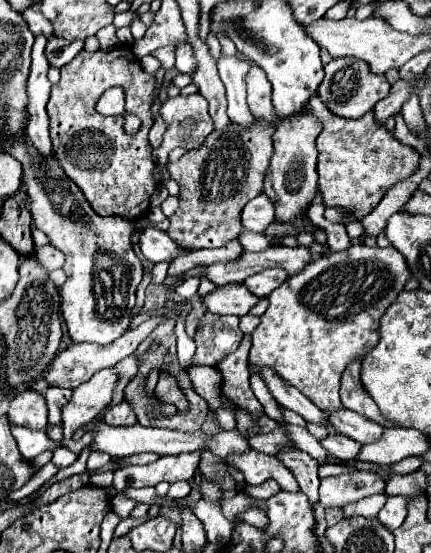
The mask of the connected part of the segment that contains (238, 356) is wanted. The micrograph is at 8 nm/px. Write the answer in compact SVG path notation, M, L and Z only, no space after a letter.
M245 335L239 347L223 357L219 365L215 365L223 375L223 393L237 407L247 411L253 419L263 415L261 403L255 399L249 385L249 369L247 369L247 351L251 347L251 335Z

